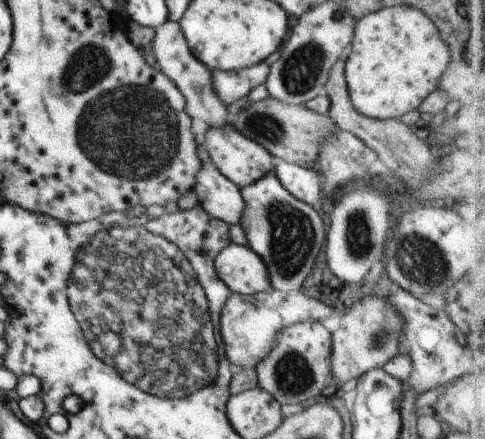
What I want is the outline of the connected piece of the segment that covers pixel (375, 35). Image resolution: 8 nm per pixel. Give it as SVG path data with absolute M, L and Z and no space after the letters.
M396 5L364 15L355 26L351 51L345 62L345 79L354 108L373 119L400 119L406 112L419 108L430 94L438 90L439 80L451 60L447 42L437 25L422 10Z

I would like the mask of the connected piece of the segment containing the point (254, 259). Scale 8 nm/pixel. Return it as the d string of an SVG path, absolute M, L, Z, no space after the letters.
M231 242L215 258L215 269L232 293L252 296L272 290L265 262L249 246Z

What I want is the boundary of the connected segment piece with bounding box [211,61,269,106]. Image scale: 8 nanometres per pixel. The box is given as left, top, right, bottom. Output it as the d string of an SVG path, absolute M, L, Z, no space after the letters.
M262 61L239 71L214 69L211 71L211 77L218 98L221 98L227 106L240 98L247 97L253 88L264 84L268 73L269 66Z

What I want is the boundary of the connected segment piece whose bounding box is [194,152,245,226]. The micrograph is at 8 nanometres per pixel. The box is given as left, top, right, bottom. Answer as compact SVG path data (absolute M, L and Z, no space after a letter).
M201 152L202 168L196 177L194 192L202 208L227 225L240 224L245 207L241 189L228 180Z

